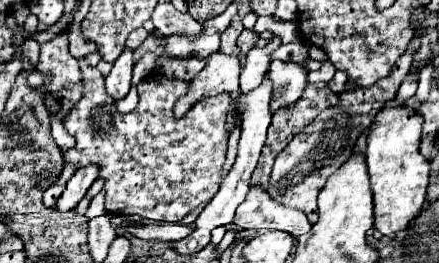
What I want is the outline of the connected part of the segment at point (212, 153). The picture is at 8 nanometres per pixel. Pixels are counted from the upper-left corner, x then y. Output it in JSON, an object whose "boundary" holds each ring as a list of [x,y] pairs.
{"boundary":[[[86,59],[80,61],[84,77],[84,95],[72,109],[70,117],[64,121],[66,131],[76,139],[76,147],[64,155],[66,163],[84,167],[90,163],[100,163],[100,177],[106,177],[106,209],[114,215],[138,215],[154,221],[180,221],[198,205],[208,203],[214,193],[218,193],[222,183],[222,165],[226,161],[226,109],[232,103],[228,93],[216,97],[206,97],[198,101],[186,117],[174,119],[174,103],[186,93],[188,83],[180,79],[166,79],[164,75],[146,77],[138,85],[140,103],[132,113],[118,113],[114,99],[106,93],[104,77],[96,67],[90,67]]]}

